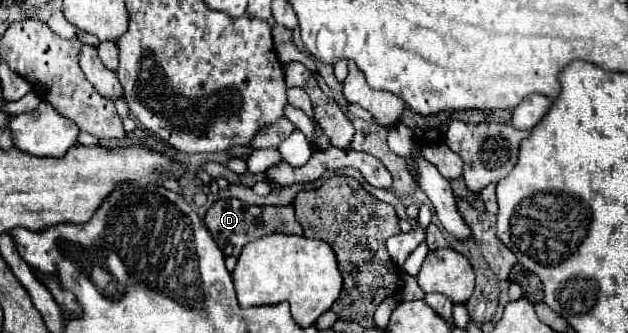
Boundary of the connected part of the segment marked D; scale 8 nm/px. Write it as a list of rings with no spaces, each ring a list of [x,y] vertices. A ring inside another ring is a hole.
[[[217,200],[215,204],[211,204],[207,208],[207,214],[203,218],[207,230],[211,232],[213,240],[217,242],[217,246],[223,250],[225,256],[239,256],[241,248],[247,242],[253,242],[255,238],[267,236],[267,234],[297,234],[301,236],[301,224],[295,218],[295,210],[293,206],[249,206],[241,200]]]

